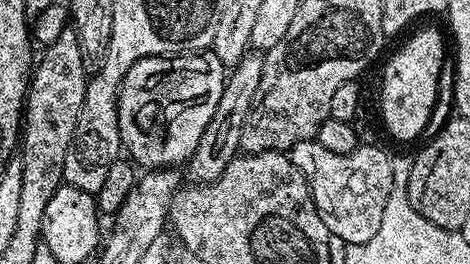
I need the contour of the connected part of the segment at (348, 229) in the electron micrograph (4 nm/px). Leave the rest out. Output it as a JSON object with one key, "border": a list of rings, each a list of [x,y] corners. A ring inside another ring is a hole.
{"border":[[[309,141],[292,148],[290,158],[292,164],[306,177],[314,205],[322,221],[326,221],[326,229],[330,229],[330,233],[334,233],[346,245],[365,243],[374,237],[374,233],[378,233],[378,225],[382,225],[382,213],[390,209],[391,203],[388,202],[392,199],[392,186],[396,183],[392,163],[382,148],[358,145],[350,153],[330,153],[330,149],[322,149],[322,145]]]}

